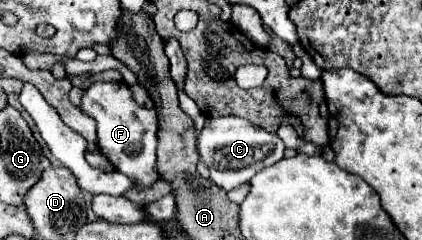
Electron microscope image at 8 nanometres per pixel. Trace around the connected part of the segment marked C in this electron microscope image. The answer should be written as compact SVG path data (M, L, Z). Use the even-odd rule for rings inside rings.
M234 115L208 117L204 129L198 135L198 153L200 161L210 171L210 179L224 191L230 191L240 187L242 183L248 183L264 167L280 161L284 157L284 143L278 135L272 135L248 123L248 119L240 119Z

